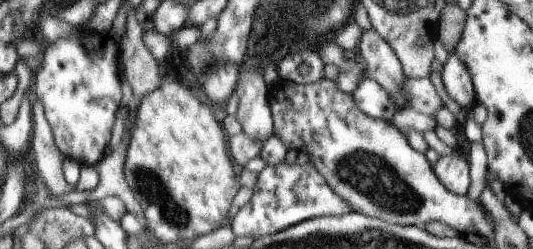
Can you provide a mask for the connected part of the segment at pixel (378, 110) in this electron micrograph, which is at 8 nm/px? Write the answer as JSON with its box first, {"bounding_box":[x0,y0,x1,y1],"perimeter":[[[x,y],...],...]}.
{"bounding_box":[352,78,397,121],"perimeter":[[[363,78],[359,88],[352,94],[353,98],[357,100],[357,106],[361,108],[361,112],[365,116],[390,121],[397,109],[391,100],[391,96],[373,80]]]}

